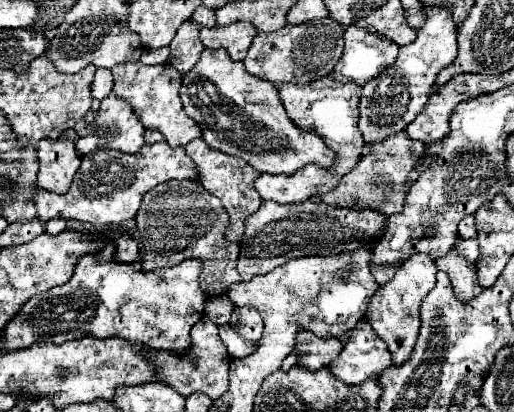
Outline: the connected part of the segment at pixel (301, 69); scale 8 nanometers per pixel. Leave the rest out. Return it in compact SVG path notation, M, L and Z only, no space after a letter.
M328 17L314 25L286 25L274 33L258 33L244 59L246 71L274 83L280 89L284 83L308 83L332 73L342 55L344 29Z

